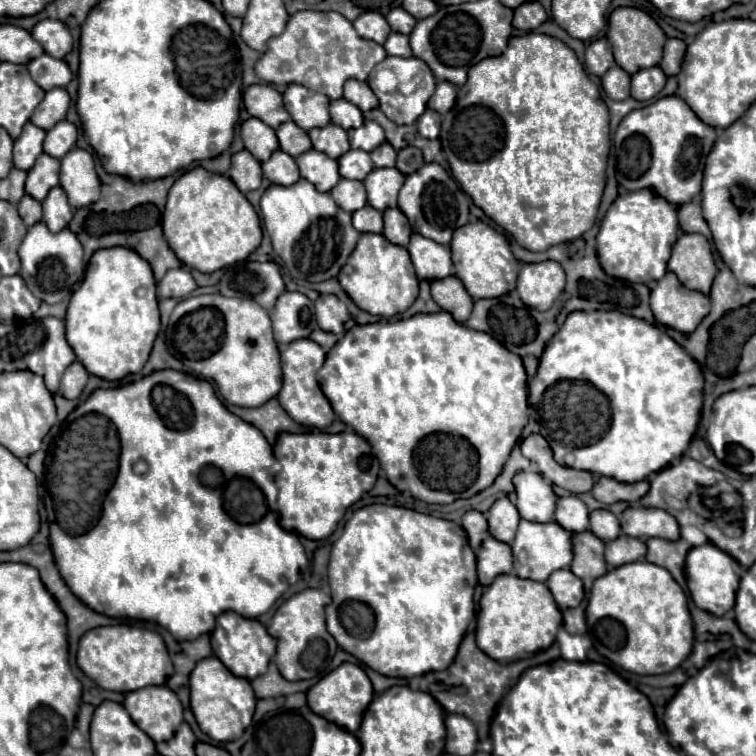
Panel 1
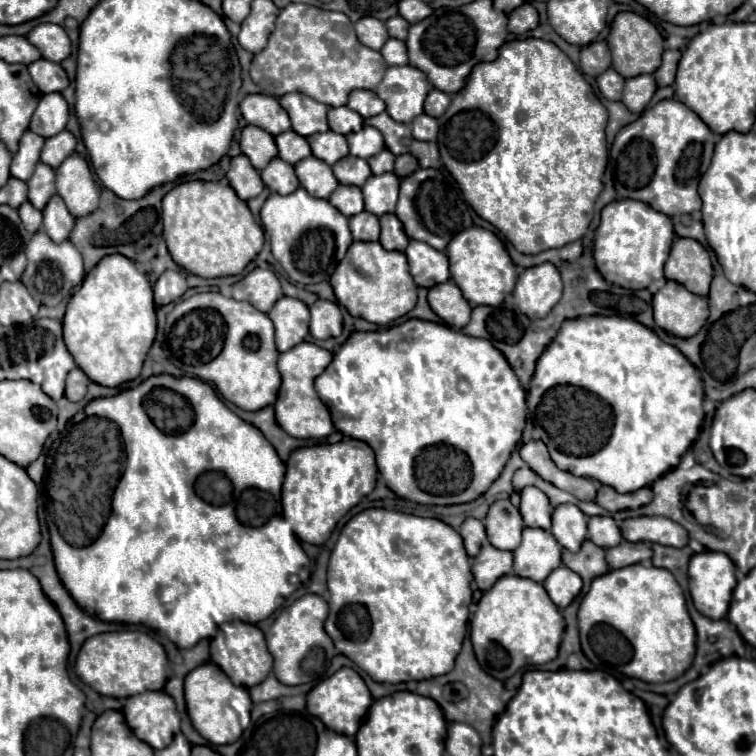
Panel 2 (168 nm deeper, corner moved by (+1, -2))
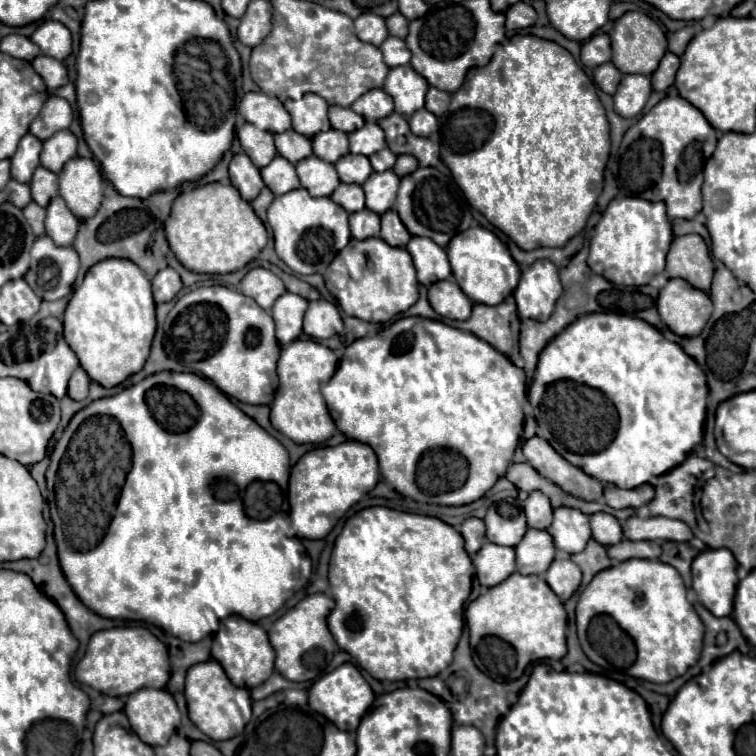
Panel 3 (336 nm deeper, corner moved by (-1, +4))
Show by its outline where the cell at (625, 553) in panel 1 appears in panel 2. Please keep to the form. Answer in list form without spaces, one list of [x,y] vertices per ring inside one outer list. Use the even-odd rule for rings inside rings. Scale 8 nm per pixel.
[[[623,540],[619,546],[607,550],[607,564],[611,568],[625,568],[631,564],[639,564],[653,556],[649,542],[627,542]]]

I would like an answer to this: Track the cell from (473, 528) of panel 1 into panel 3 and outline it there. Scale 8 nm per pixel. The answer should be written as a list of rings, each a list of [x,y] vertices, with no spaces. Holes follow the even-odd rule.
[[[467,518],[459,526],[459,532],[465,538],[465,550],[469,554],[475,554],[483,546],[483,542],[485,542],[485,524],[483,524],[481,518]]]

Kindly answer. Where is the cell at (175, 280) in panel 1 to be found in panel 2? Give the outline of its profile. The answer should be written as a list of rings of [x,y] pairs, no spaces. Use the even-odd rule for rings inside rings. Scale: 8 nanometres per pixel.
[[[165,270],[159,280],[153,286],[155,292],[155,304],[163,306],[163,304],[171,304],[175,300],[179,300],[187,290],[187,282],[185,282],[185,272],[173,272],[173,270]]]

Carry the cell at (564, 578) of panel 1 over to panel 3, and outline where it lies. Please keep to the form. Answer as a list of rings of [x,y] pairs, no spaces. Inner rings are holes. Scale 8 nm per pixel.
[[[557,558],[553,560],[551,568],[545,572],[545,582],[561,600],[569,600],[571,594],[581,584],[581,570],[569,558],[563,558],[563,560]]]

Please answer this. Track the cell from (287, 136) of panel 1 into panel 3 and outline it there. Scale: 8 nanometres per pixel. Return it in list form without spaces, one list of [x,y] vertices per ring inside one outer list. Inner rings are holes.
[[[287,130],[287,132],[281,132],[281,134],[275,134],[275,146],[277,146],[277,152],[287,158],[291,164],[303,160],[303,158],[309,158],[313,154],[313,148],[311,148],[311,140],[295,130]]]

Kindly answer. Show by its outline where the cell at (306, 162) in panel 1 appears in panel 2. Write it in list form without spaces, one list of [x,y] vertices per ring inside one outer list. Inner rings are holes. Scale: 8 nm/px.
[[[309,156],[295,164],[295,174],[299,178],[299,184],[309,190],[315,198],[329,198],[331,192],[339,186],[337,178],[333,176],[333,170],[329,164],[321,162],[315,156]]]

